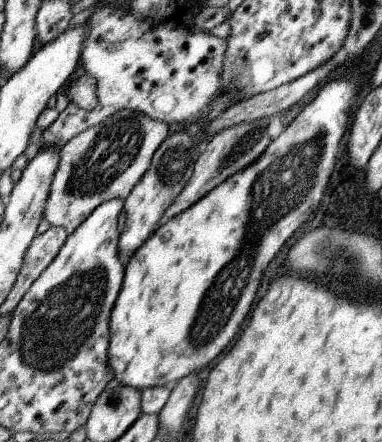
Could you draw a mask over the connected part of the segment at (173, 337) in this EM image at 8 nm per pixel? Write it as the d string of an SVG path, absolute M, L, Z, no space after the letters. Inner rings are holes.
M356 66L353 69L348 69L344 76L324 84L320 88L318 96L308 104L308 108L304 108L304 112L300 112L300 116L296 116L296 120L292 120L292 124L280 134L278 139L272 140L271 146L256 160L256 164L251 164L243 171L236 172L230 179L226 179L222 184L219 184L210 194L204 196L203 199L200 199L198 203L193 204L182 214L174 216L168 222L162 222L151 238L131 256L126 266L123 291L119 292L118 302L115 303L114 310L111 312L110 364L116 370L116 380L120 382L120 385L140 388L141 391L146 388L166 386L168 382L176 382L176 380L182 380L192 373L197 373L198 368L208 364L208 358L212 362L222 352L222 348L230 346L230 342L240 332L240 326L246 320L250 308L252 308L256 290L260 286L262 272L266 270L270 260L278 254L278 250L284 246L284 242L308 220L308 216L314 212L314 208L322 200L322 194L324 194L324 188L328 184L330 172L332 172L334 164L338 164L336 158L338 158L338 152L340 152L340 142L342 142L342 138L346 138L344 134L348 130L354 100L360 92L360 80L362 80L362 76L360 76L360 71Z

